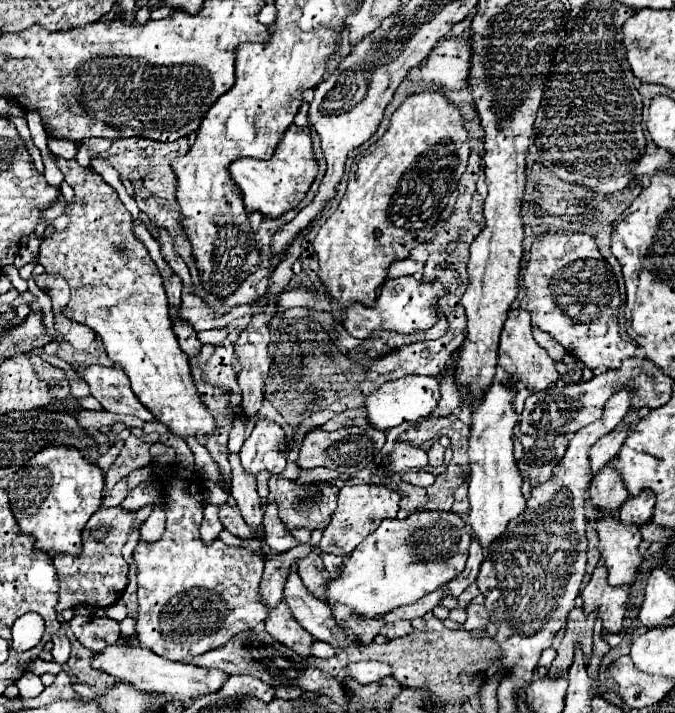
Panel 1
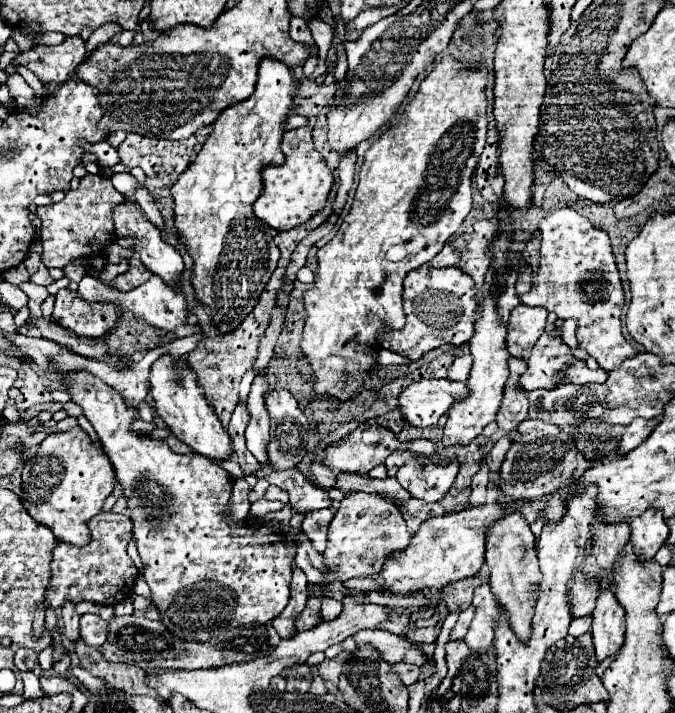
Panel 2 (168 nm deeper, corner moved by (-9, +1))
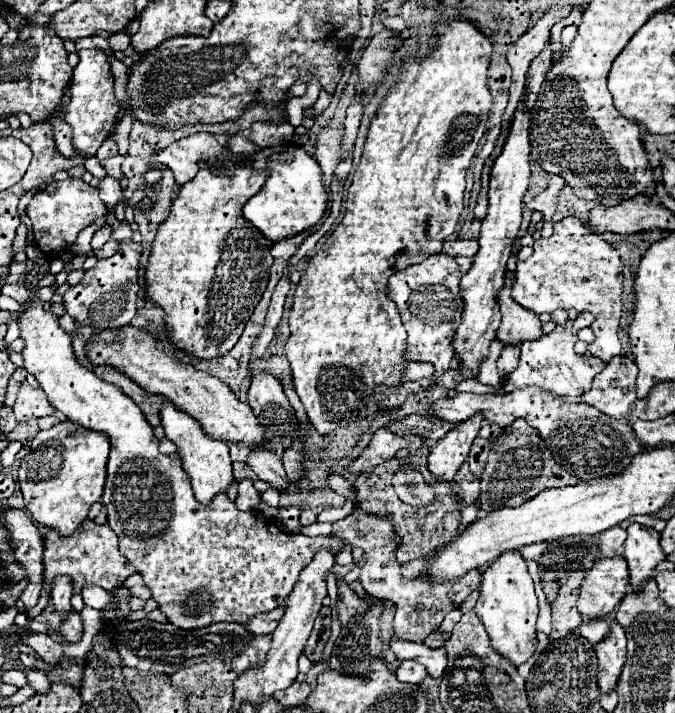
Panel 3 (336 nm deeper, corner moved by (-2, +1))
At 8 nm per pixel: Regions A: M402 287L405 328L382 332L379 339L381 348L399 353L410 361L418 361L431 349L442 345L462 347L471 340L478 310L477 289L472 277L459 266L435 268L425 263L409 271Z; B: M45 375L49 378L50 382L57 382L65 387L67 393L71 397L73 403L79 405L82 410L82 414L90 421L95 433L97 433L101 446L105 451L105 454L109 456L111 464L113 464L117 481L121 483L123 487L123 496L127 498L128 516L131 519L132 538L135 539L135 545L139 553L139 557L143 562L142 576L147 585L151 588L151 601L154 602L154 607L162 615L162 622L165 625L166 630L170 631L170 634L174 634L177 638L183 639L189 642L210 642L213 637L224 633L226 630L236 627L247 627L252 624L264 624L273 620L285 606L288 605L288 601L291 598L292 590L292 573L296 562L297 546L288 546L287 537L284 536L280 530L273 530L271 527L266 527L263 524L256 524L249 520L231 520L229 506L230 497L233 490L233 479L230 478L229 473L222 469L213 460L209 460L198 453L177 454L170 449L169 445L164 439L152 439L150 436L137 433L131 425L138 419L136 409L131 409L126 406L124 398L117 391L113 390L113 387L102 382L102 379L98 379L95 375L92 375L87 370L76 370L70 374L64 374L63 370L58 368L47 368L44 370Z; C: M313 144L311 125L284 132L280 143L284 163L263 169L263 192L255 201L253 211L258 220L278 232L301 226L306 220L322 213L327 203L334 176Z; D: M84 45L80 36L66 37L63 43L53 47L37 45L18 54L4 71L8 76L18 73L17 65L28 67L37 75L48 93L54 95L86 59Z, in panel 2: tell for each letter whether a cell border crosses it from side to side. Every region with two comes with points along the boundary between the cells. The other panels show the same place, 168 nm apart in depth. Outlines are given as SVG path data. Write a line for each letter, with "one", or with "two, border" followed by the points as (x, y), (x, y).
A: one
B: one
C: one
D: one

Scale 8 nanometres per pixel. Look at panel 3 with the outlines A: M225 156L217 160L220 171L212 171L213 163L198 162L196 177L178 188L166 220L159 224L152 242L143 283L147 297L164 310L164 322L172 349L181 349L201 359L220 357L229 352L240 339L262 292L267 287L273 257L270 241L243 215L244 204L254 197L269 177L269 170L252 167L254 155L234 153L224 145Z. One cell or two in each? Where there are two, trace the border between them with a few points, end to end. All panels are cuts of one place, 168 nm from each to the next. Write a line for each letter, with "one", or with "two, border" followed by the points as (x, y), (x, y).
A: one

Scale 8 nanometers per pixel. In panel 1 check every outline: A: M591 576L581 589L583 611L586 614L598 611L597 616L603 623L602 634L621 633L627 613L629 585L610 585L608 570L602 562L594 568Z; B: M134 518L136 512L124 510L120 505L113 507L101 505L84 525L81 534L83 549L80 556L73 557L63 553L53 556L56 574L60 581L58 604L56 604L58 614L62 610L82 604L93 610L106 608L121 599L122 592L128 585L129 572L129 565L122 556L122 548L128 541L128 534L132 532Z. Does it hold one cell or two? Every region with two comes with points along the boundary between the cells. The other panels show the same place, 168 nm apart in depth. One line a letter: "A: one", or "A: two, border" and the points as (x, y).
A: one
B: one

